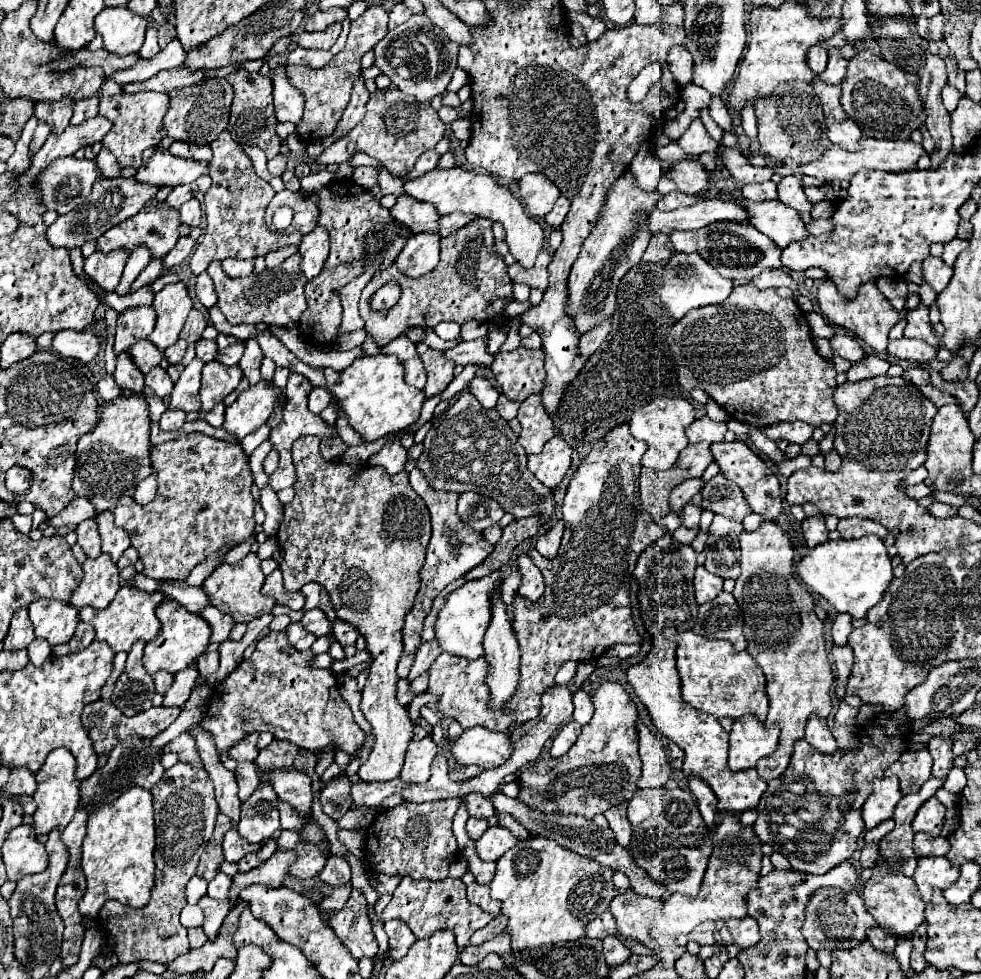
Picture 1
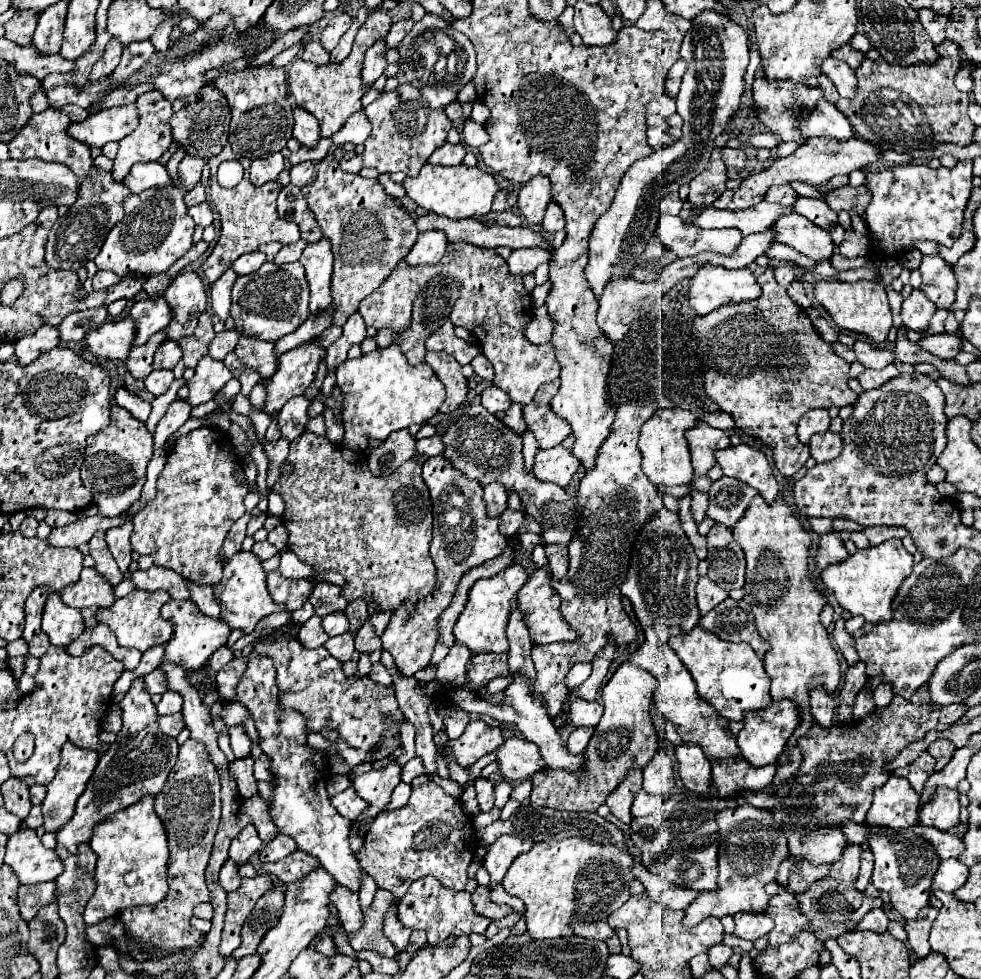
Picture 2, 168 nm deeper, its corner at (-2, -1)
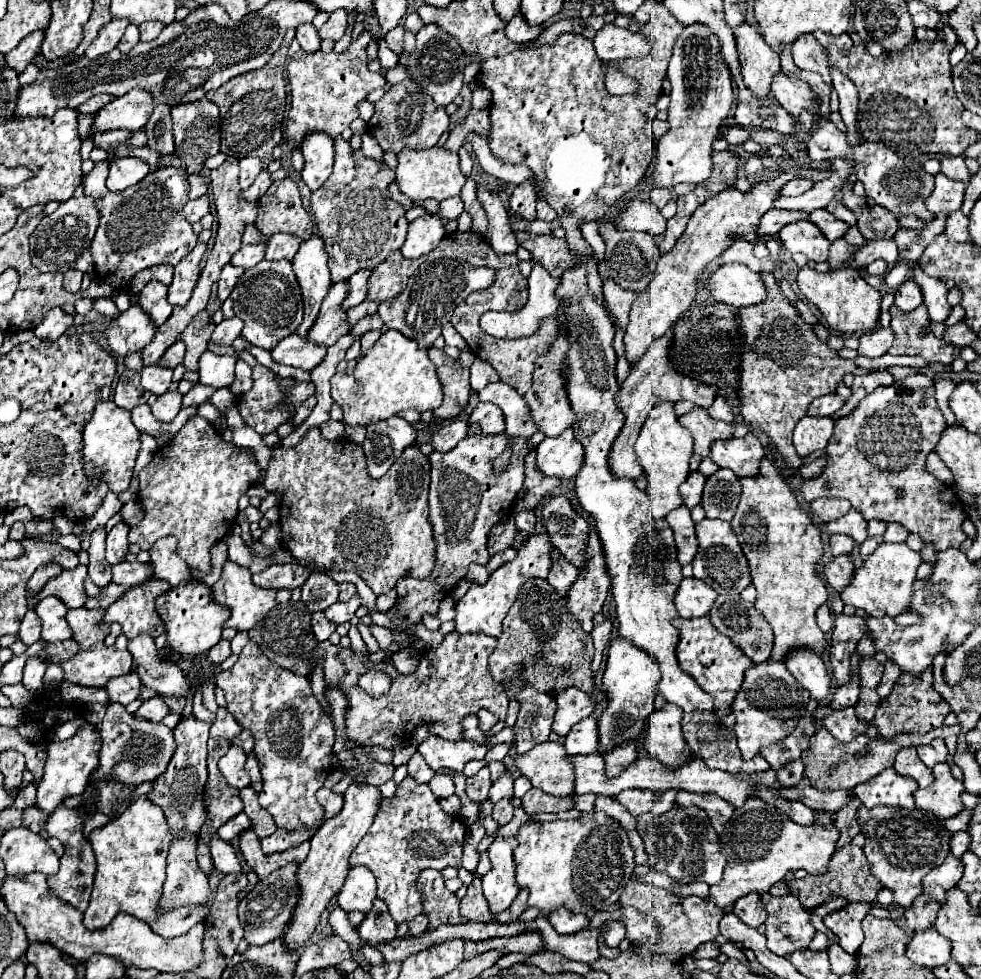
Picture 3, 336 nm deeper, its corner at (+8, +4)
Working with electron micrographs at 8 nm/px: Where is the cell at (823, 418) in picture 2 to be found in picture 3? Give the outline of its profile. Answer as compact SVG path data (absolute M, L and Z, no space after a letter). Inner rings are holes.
M836 393L824 395L824 397L812 401L812 405L810 405L810 409L808 409L808 415L832 415L832 413L836 413L838 409L842 409L844 403L846 403L846 401L840 399Z

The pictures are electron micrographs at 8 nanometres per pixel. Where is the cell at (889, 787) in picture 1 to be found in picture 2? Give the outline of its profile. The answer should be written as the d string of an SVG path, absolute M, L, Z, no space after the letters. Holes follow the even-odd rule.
M890 776L888 782L874 792L874 802L866 814L866 822L872 826L910 828L918 824L918 800L920 796L910 788L910 782L898 776Z

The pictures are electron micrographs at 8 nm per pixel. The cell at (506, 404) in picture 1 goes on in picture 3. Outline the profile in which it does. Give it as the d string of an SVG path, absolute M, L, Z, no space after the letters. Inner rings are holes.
M478 403L468 423L480 425L480 431L486 435L496 435L504 431L504 413L492 403Z

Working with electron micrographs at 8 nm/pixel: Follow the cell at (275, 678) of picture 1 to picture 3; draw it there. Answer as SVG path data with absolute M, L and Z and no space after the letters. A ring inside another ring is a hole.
M452 631L444 635L444 641L436 649L428 649L422 655L412 675L402 675L386 661L374 665L370 661L370 655L358 655L352 649L332 645L330 641L318 643L312 659L316 663L320 657L324 657L326 685L338 685L348 693L350 709L346 723L350 739L392 749L396 745L404 745L404 737L410 739L418 725L428 725L430 735L438 735L444 739L464 739L462 721L468 715L486 709L498 719L504 719L508 699L504 699L506 693L502 685L496 683L488 671L488 655L494 651L494 647L496 639L484 633L460 635L458 631ZM368 669L380 669L392 677L392 687L386 697L374 699L358 687L358 677Z

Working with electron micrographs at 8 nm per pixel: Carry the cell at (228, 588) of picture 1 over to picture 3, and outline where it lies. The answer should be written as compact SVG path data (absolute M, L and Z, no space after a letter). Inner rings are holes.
M232 561L224 565L222 577L212 587L212 595L230 609L230 619L224 627L234 627L236 631L252 629L276 605L276 591L256 587L252 573Z

